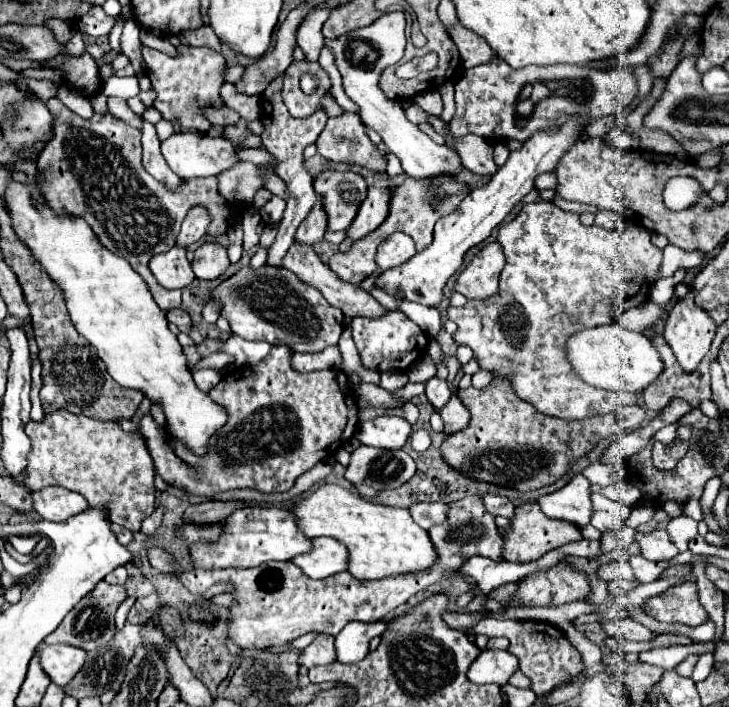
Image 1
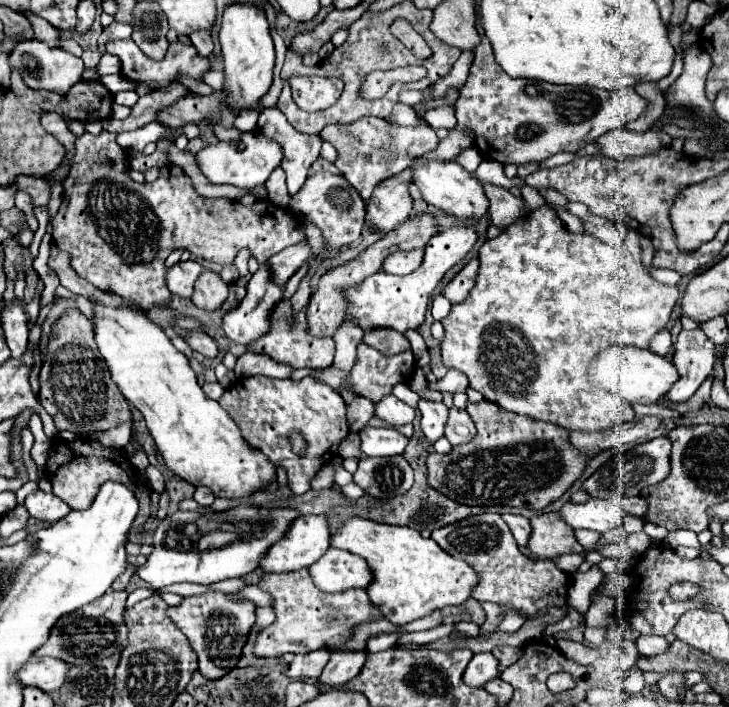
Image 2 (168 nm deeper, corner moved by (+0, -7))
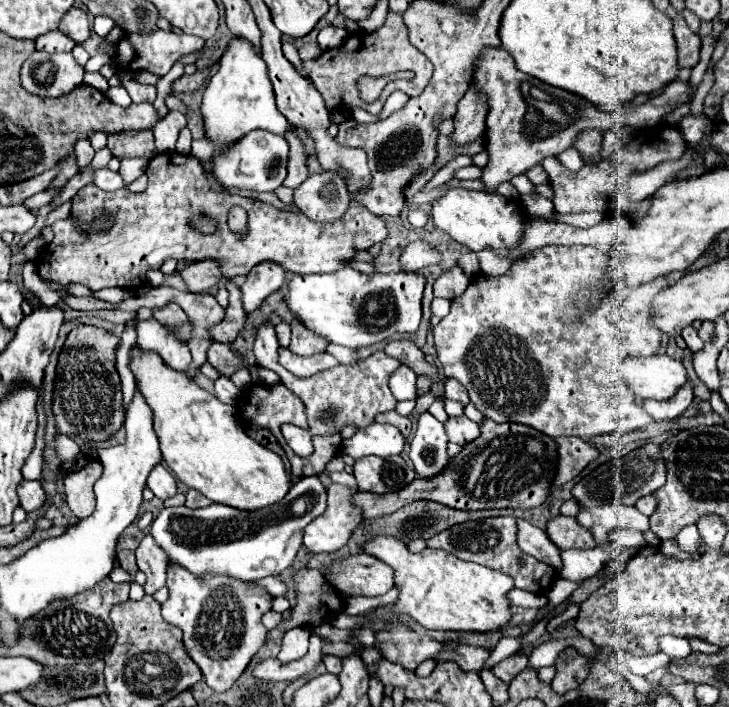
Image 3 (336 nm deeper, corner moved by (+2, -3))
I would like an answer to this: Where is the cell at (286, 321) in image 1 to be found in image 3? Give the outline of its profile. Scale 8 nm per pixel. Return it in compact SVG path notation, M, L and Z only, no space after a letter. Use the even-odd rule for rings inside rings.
M280 348L278 360L286 370L290 370L294 376L300 376L300 378L314 376L326 368L338 366L336 358L332 358L332 354L328 354L328 352L320 352L316 356L302 358L302 356L296 356L290 348Z

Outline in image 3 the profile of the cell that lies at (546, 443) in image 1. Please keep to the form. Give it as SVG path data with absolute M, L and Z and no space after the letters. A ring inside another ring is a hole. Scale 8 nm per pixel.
M484 418L480 430L482 434L476 440L466 444L462 452L450 458L448 468L444 468L440 476L432 476L432 480L416 478L412 484L392 494L372 494L360 490L352 494L352 504L362 510L364 518L376 518L396 512L414 500L434 500L460 510L536 508L546 502L552 492L552 478L556 476L558 468L558 464L554 464L558 462L556 442L524 424L496 424L488 418Z

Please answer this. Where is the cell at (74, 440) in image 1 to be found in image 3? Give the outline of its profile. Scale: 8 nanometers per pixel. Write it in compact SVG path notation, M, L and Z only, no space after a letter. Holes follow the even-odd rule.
M88 460L88 464L72 474L66 476L66 502L68 508L78 516L90 516L94 510L94 482L102 476L102 464L100 460Z

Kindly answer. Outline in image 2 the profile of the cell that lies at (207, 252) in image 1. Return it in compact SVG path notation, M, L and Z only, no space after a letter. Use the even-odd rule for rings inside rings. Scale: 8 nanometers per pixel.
M204 270L198 278L198 284L192 294L192 304L202 310L216 310L220 308L228 298L228 284L222 282L222 278L210 270Z

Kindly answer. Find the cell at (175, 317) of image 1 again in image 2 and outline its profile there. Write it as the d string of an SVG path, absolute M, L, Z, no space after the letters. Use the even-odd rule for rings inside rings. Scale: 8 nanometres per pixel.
M194 332L194 336L190 336L188 344L190 344L192 350L200 352L206 358L216 358L218 356L218 344L216 344L216 340L210 338L204 332Z

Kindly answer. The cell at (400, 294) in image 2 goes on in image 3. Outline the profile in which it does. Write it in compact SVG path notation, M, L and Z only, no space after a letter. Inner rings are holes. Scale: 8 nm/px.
M340 268L332 274L294 276L288 282L286 302L302 324L320 336L326 336L330 342L348 348L364 348L390 340L396 334L410 334L418 330L424 284L426 278L418 272L376 272L368 276L352 268Z

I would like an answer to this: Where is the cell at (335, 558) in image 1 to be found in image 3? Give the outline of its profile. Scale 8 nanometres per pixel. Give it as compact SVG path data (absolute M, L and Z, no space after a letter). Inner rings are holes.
M356 554L332 560L326 580L348 596L382 596L394 586L394 572L374 556Z

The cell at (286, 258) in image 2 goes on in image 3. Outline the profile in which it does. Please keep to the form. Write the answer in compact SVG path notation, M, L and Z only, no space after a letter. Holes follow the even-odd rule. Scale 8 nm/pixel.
M264 262L264 264L258 264L256 268L252 268L246 284L242 284L244 310L246 312L256 310L264 298L268 298L272 292L280 290L284 280L286 280L286 272L278 264Z

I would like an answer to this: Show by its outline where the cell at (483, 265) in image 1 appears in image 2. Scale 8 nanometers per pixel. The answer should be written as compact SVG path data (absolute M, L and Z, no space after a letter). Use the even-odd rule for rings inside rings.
M476 258L470 260L470 262L446 284L446 288L442 290L442 296L448 298L452 304L462 302L462 300L468 296L470 288L474 286L474 276L478 274L478 268L480 268L480 262L478 262Z

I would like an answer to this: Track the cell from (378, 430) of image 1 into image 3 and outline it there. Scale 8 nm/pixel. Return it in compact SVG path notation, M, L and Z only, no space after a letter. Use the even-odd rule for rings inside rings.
M370 424L368 428L358 430L352 438L342 442L342 452L352 458L362 456L380 456L388 458L400 454L404 448L402 432L392 424Z

